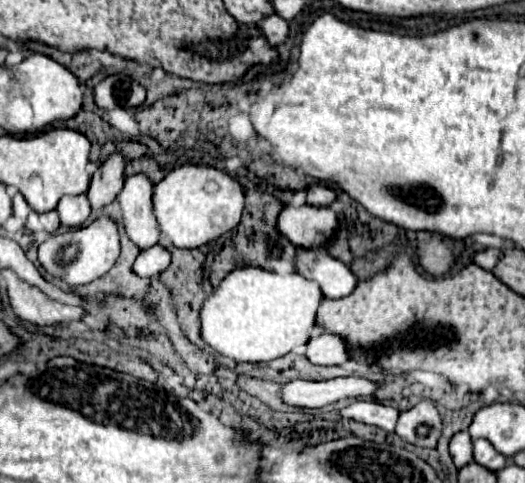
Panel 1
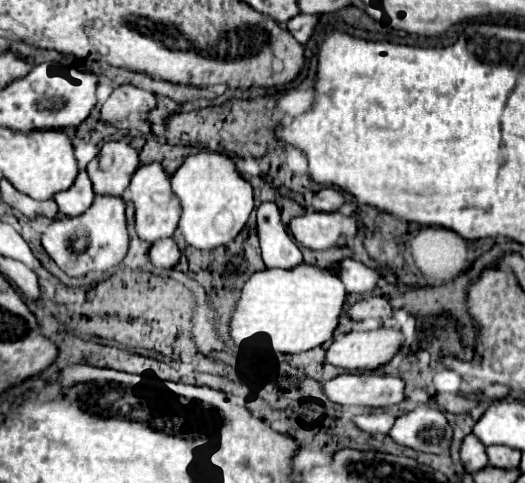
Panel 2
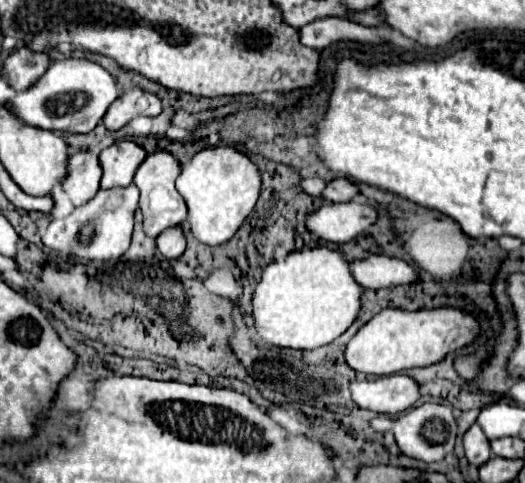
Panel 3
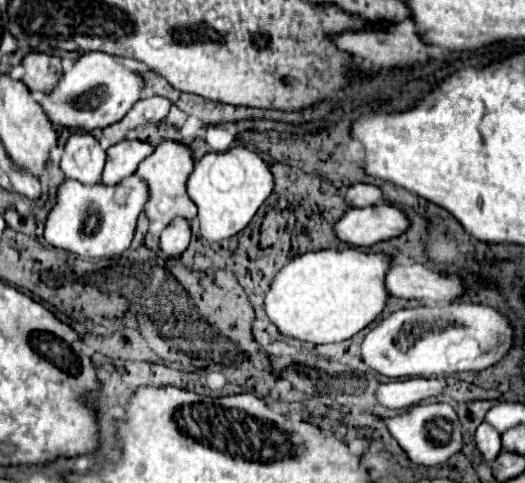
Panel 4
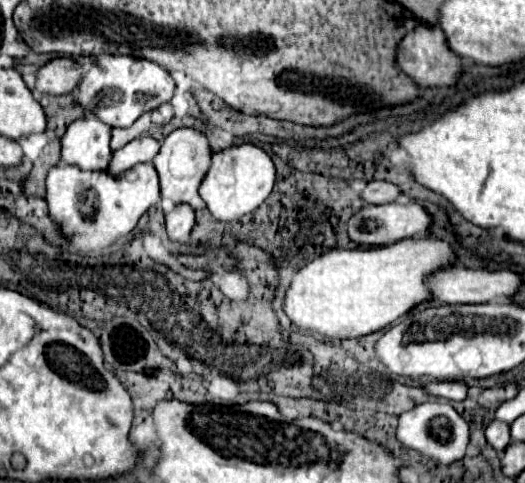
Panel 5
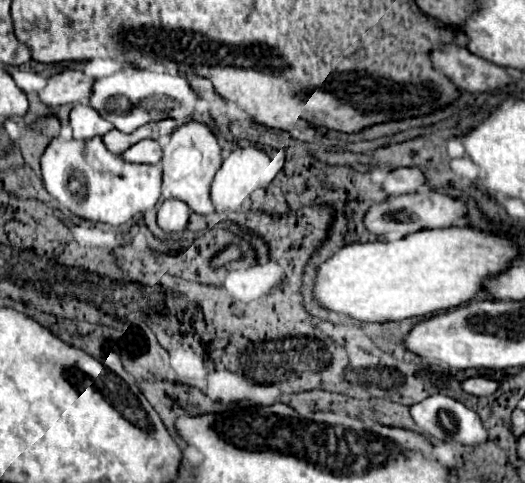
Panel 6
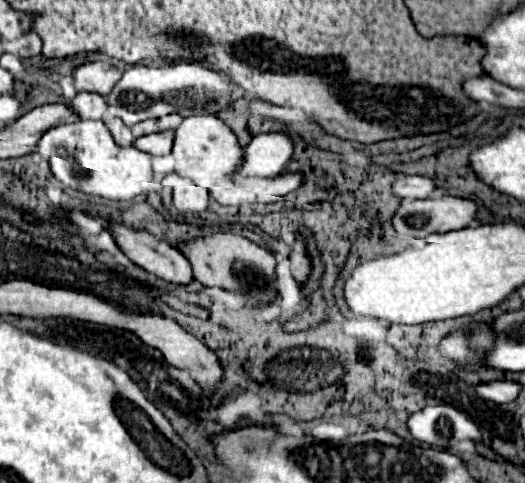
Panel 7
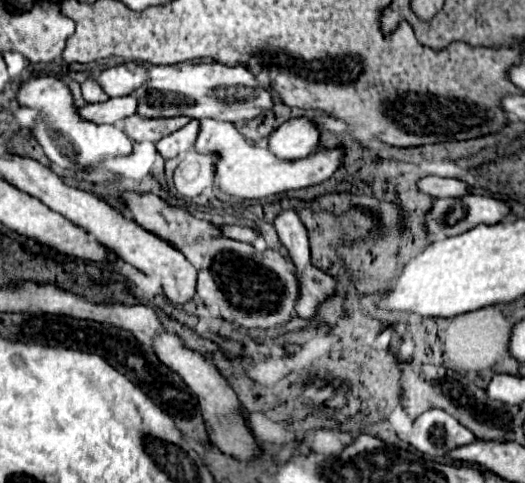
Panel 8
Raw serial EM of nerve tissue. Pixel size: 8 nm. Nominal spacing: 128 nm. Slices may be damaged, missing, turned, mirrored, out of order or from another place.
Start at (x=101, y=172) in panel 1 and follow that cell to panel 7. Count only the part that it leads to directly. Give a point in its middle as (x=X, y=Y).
(x=157, y=144)

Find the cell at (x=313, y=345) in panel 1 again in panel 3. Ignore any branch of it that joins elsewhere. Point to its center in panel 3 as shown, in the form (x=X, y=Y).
(x=393, y=341)

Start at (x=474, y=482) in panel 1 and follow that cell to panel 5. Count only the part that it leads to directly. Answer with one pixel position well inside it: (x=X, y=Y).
(x=518, y=457)

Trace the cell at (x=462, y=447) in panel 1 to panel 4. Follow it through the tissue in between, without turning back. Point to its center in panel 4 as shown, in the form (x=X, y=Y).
(x=489, y=442)

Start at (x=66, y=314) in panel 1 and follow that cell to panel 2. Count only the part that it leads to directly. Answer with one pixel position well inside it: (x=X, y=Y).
(x=24, y=278)

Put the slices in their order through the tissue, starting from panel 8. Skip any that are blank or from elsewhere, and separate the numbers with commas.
8, 7, 6, 5, 4, 3, 2, 1

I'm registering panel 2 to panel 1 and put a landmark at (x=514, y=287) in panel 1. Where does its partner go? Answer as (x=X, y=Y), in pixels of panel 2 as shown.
(x=513, y=285)

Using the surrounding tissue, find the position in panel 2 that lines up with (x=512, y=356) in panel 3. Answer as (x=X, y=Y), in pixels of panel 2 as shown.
(x=513, y=360)

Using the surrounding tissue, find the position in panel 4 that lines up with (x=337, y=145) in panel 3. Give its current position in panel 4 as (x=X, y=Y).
(x=343, y=150)

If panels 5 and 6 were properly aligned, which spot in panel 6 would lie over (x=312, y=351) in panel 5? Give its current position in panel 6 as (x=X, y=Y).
(x=316, y=342)

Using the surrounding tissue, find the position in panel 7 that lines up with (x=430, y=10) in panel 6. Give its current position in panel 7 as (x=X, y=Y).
(x=417, y=15)

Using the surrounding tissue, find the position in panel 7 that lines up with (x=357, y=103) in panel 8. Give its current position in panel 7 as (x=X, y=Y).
(x=351, y=101)

